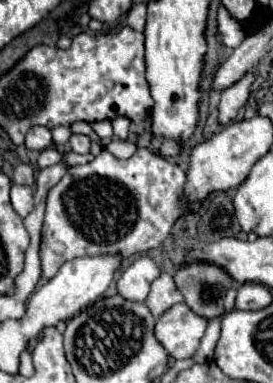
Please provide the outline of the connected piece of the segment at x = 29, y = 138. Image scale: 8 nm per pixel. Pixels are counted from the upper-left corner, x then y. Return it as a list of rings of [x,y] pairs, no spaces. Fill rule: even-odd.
[[[32,127],[26,135],[26,147],[28,149],[46,149],[52,145],[52,133],[48,127]]]

